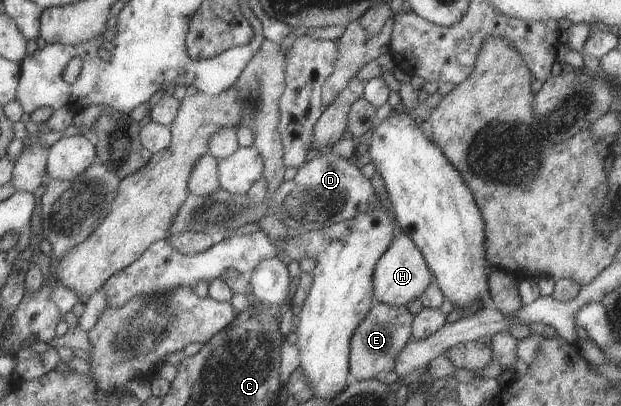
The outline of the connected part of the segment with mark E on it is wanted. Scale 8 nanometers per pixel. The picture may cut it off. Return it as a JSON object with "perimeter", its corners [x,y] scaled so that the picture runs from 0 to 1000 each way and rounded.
{"perimeter":[[[599,744],[593,771],[570,813],[562,845],[562,926],[572,938],[602,933],[612,916],[633,911],[638,877],[662,837],[663,778],[651,751]]]}

